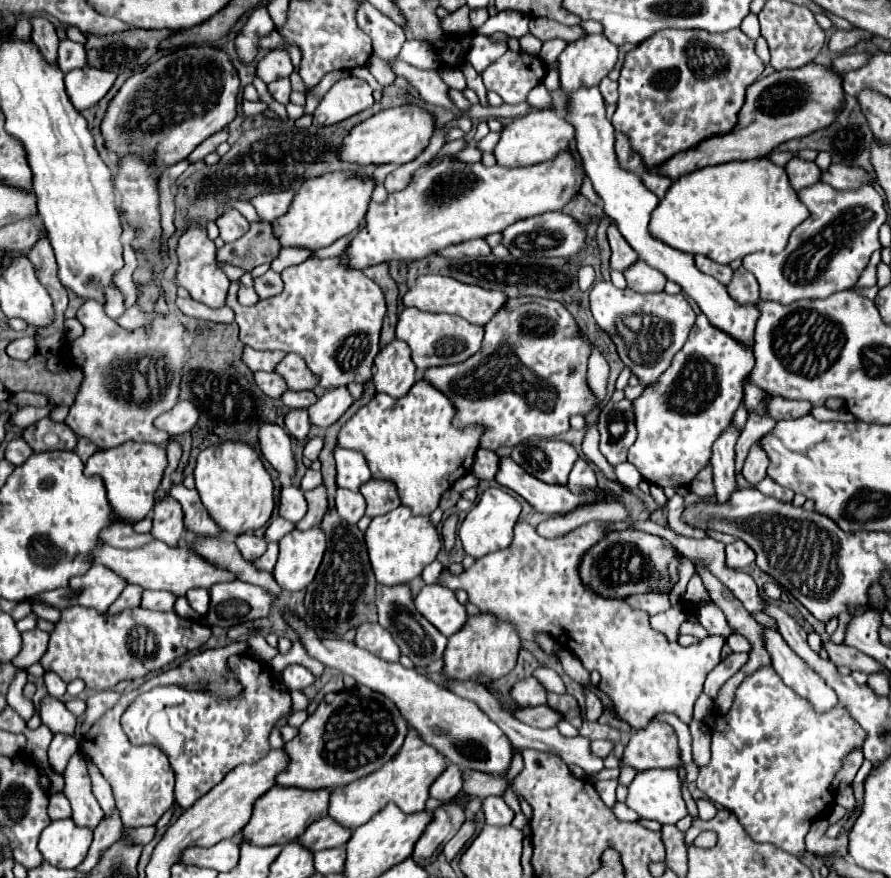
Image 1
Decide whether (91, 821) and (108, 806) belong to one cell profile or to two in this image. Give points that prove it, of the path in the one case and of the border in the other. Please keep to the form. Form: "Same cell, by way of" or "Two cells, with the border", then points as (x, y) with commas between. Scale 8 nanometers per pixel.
Two cells, with the border (84, 759), (87, 765), (89, 776), (91, 778), (92, 792), (95, 795), (95, 798), (98, 800), (106, 817)

